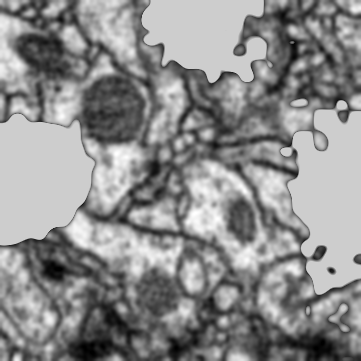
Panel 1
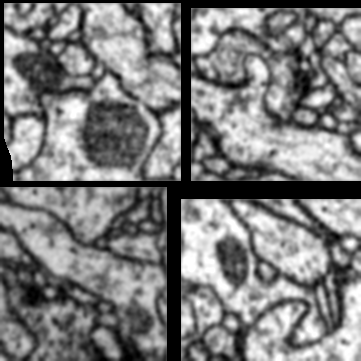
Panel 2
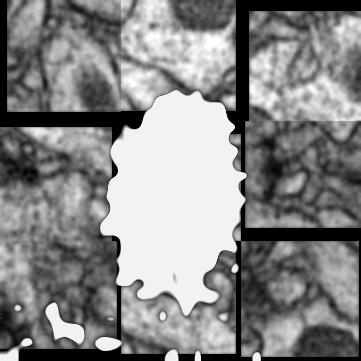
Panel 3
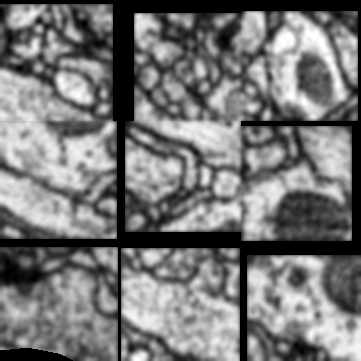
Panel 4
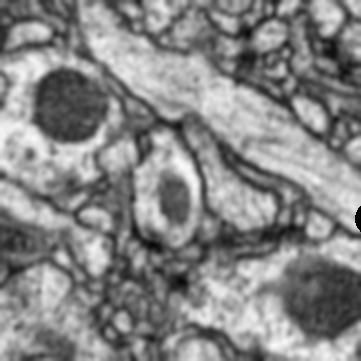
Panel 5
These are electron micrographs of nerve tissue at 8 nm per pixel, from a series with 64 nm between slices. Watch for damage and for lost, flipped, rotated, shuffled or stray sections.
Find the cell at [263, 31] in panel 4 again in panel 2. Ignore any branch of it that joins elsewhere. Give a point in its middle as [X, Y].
[169, 154]

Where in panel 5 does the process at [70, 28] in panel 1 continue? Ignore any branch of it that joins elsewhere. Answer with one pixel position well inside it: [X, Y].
[30, 31]

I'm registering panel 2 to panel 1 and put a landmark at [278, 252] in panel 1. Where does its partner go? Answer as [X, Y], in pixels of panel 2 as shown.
[271, 297]

